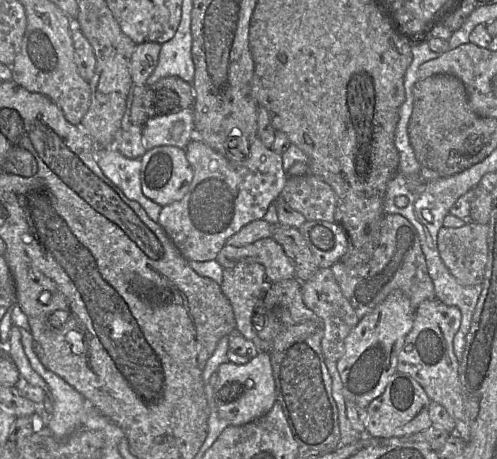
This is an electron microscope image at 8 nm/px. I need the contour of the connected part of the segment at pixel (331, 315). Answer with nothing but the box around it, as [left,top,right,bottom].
[302,268,359,362]

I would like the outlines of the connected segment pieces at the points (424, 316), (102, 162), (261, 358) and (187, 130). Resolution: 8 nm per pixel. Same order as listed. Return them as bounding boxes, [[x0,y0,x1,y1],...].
[[396,300,470,443],[96,148,162,222],[213,352,276,426],[142,108,196,150]]

